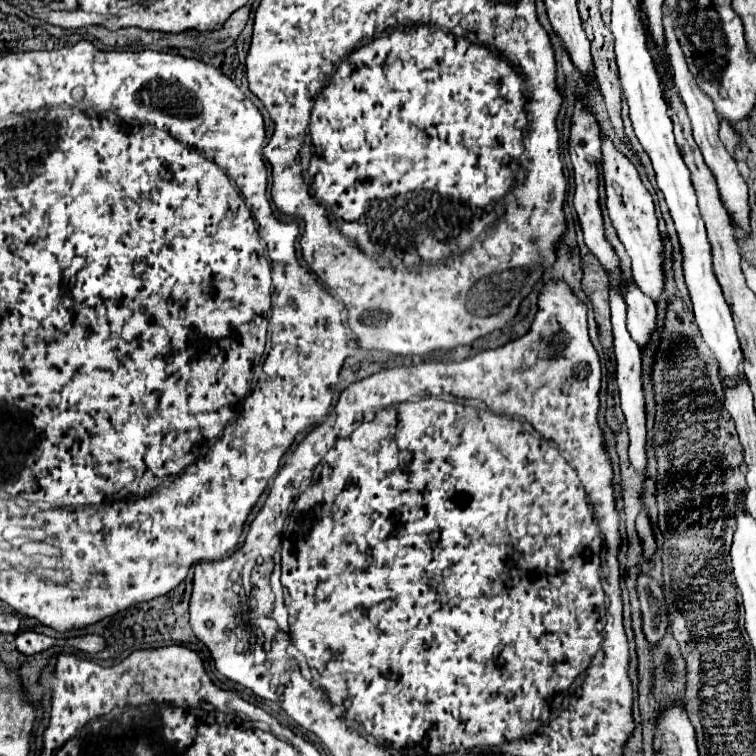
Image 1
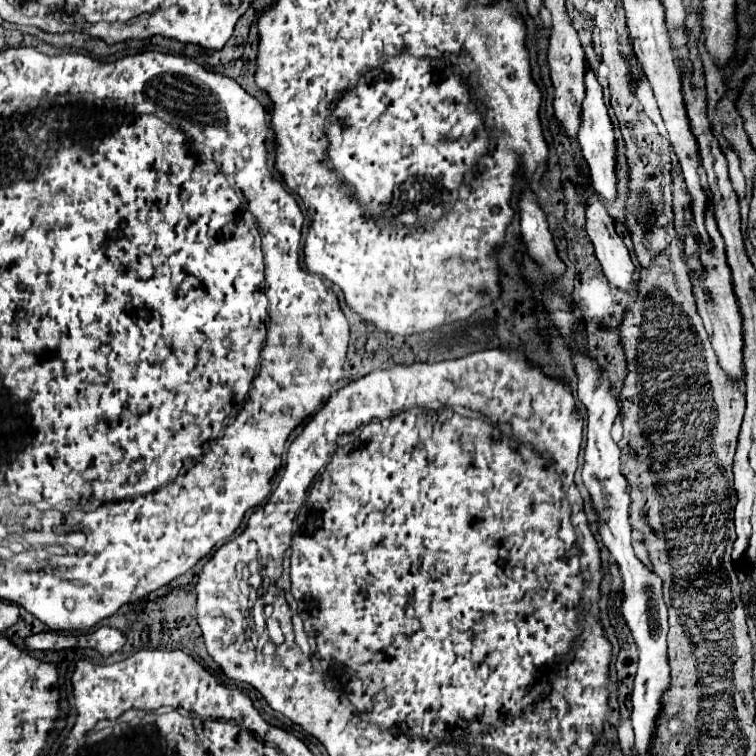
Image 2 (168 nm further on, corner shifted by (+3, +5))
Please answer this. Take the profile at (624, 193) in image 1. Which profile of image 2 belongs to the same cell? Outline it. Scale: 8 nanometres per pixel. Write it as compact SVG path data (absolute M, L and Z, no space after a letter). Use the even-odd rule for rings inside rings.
M585 59L585 99L581 105L581 125L579 125L579 133L577 133L577 143L581 147L583 159L589 165L589 173L591 177L591 185L593 189L605 199L607 205L611 205L617 197L617 177L615 177L615 137L613 137L613 125L609 121L607 115L607 107L603 103L603 93L601 93L601 85L593 73L593 69L589 67L589 61Z

